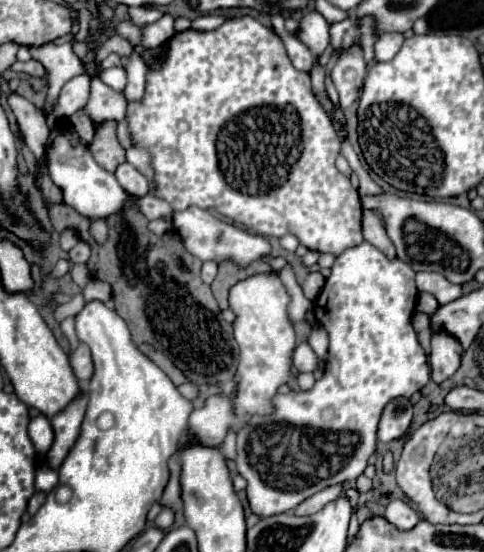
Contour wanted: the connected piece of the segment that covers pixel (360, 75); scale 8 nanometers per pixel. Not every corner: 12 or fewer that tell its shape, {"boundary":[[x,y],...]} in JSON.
{"boundary":[[359,49],[341,55],[331,73],[343,109],[359,97],[367,65]]}

